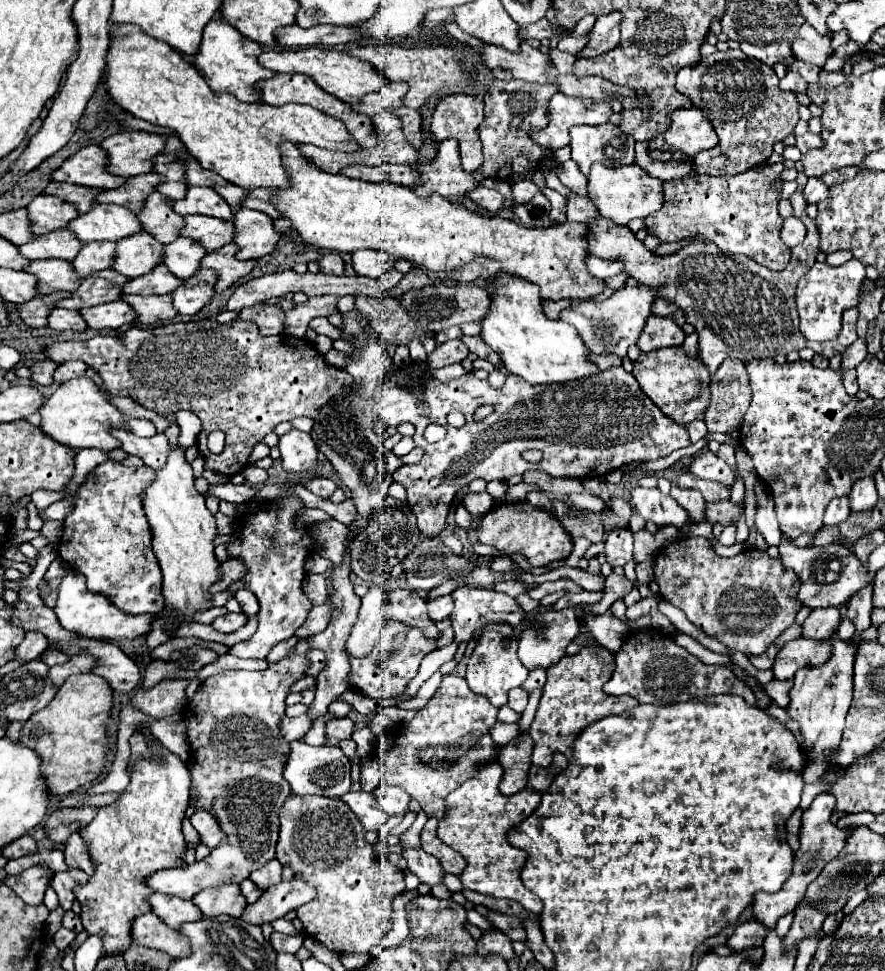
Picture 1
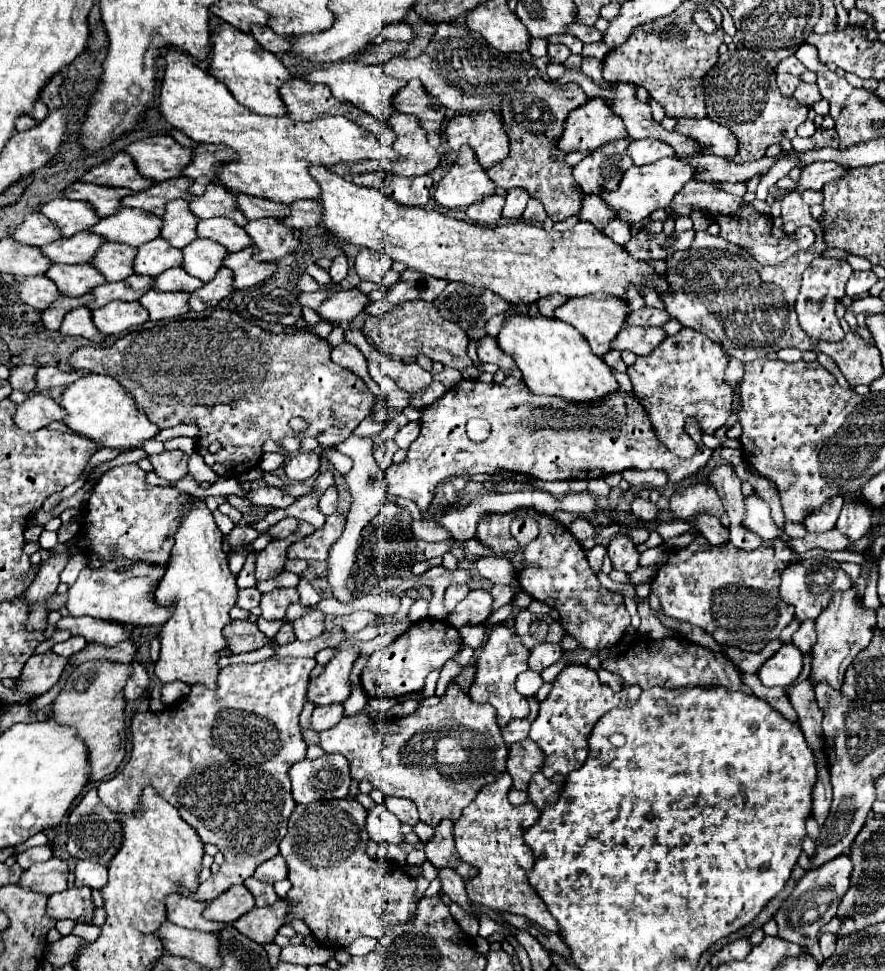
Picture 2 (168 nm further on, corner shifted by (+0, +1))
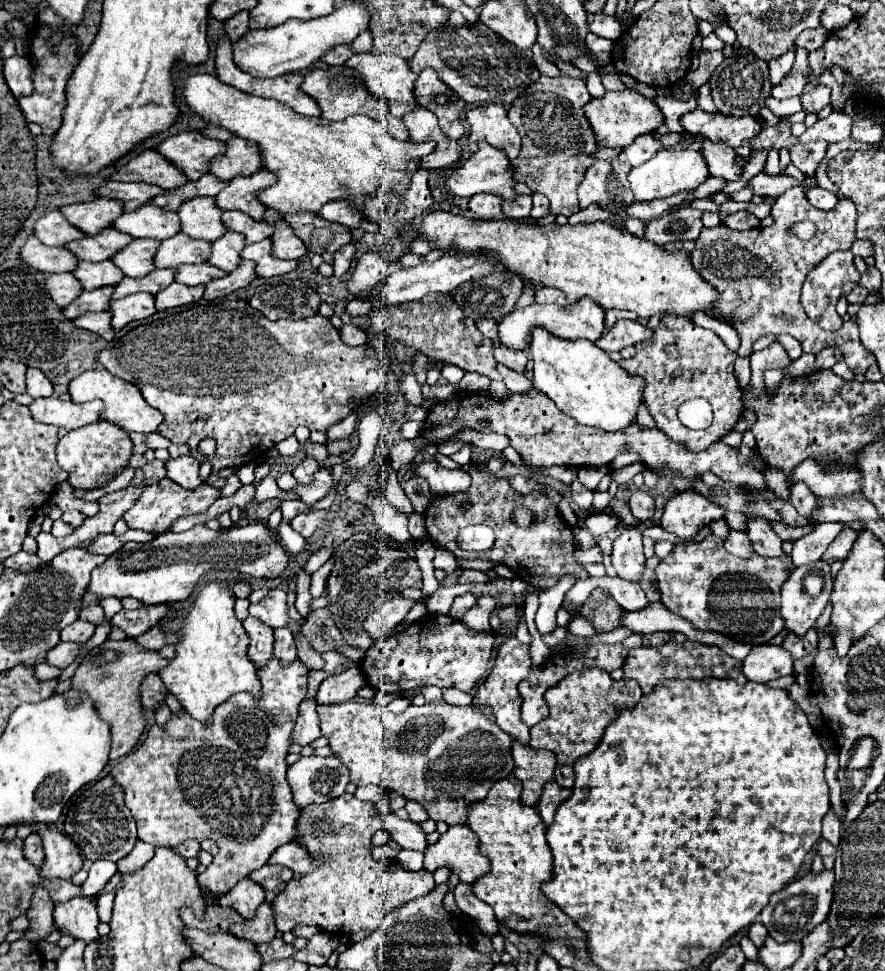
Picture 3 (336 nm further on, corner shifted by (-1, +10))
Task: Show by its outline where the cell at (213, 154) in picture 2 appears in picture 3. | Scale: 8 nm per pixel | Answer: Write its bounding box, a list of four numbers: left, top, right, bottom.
[209,137,259,181]

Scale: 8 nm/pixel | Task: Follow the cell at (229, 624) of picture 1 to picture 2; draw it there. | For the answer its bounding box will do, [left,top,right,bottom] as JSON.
[224,620,270,654]

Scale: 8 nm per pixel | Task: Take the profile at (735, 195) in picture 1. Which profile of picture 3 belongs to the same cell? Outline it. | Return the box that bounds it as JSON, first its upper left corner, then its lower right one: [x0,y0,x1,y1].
[791,221,815,241]

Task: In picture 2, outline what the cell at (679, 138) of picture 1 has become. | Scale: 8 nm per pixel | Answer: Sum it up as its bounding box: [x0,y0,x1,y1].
[690,118,738,160]

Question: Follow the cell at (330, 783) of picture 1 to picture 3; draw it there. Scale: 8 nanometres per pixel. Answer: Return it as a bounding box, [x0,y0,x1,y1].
[287,757,349,807]

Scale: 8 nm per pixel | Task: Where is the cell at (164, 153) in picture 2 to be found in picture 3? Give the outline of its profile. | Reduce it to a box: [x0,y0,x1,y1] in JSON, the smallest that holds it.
[155,131,223,181]

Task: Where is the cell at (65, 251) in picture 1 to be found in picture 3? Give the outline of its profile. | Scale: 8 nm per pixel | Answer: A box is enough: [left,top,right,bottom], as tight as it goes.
[65,227,133,261]

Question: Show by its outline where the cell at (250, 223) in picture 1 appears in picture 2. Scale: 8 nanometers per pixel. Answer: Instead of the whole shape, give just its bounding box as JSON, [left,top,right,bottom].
[244,218,300,262]

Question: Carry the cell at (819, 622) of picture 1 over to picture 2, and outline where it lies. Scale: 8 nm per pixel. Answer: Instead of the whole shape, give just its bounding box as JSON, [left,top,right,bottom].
[792,620,816,654]

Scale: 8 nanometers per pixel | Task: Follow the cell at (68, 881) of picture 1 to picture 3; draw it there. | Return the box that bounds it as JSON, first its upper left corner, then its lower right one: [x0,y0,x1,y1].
[53,897,99,943]

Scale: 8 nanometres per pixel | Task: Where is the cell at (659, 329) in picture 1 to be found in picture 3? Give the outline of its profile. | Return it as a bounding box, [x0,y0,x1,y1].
[597,321,653,351]

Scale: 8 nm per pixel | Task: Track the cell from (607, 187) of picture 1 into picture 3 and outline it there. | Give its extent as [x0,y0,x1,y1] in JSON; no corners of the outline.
[629,143,709,201]

